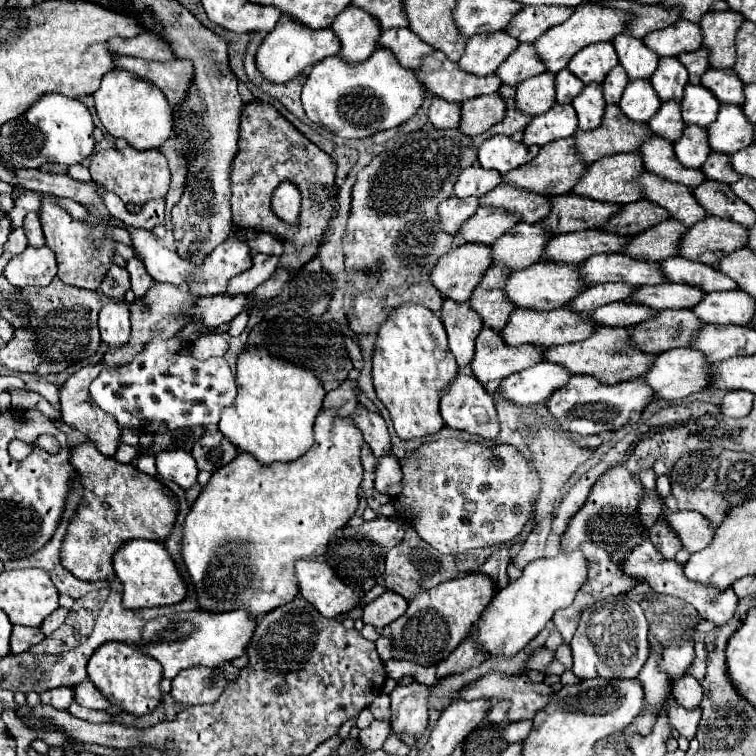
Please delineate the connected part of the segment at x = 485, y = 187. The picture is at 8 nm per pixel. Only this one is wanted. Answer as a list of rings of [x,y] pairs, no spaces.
[[[479,164],[477,166],[469,166],[461,172],[459,180],[455,182],[455,196],[457,198],[467,198],[467,196],[483,196],[487,192],[491,192],[497,184],[499,184],[501,174],[497,174],[495,170],[483,170]]]

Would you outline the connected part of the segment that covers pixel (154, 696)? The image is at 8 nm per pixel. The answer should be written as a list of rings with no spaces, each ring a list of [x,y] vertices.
[[[107,642],[99,646],[89,658],[87,674],[95,688],[109,700],[109,704],[119,706],[123,712],[129,712],[133,716],[151,714],[161,702],[161,666],[153,658],[143,658],[143,654],[139,654],[133,644]]]

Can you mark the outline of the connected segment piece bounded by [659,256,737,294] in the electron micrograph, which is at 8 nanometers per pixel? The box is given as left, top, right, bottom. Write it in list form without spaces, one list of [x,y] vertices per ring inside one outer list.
[[[671,256],[659,262],[661,274],[667,282],[677,282],[677,284],[689,284],[701,288],[705,294],[713,290],[733,290],[737,288],[731,278],[725,274],[719,274],[713,266],[707,264],[697,264],[681,256]]]

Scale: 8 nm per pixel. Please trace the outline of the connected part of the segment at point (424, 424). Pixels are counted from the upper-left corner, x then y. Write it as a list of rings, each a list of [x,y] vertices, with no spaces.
[[[403,302],[381,324],[373,350],[373,386],[377,398],[391,414],[395,432],[401,440],[435,434],[443,428],[439,414],[441,390],[455,378],[455,358],[447,346],[441,320],[419,302]]]

